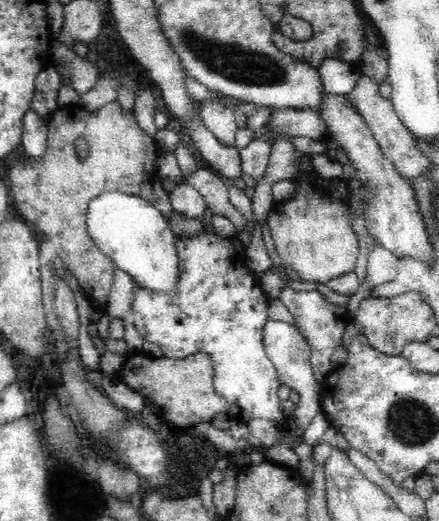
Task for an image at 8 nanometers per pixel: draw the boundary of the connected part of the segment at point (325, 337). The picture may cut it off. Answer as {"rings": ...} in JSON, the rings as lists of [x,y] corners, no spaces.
{"rings":[[[282,287],[280,293],[280,301],[288,307],[288,311],[292,313],[298,331],[302,333],[302,337],[308,341],[310,345],[310,365],[314,369],[314,377],[318,379],[318,383],[324,383],[328,379],[328,375],[332,373],[334,365],[332,365],[332,353],[336,351],[338,345],[342,345],[344,339],[344,331],[348,325],[352,325],[354,315],[350,315],[348,309],[342,309],[340,305],[334,305],[326,299],[326,295],[322,295],[320,291],[294,291],[290,287]]]}

